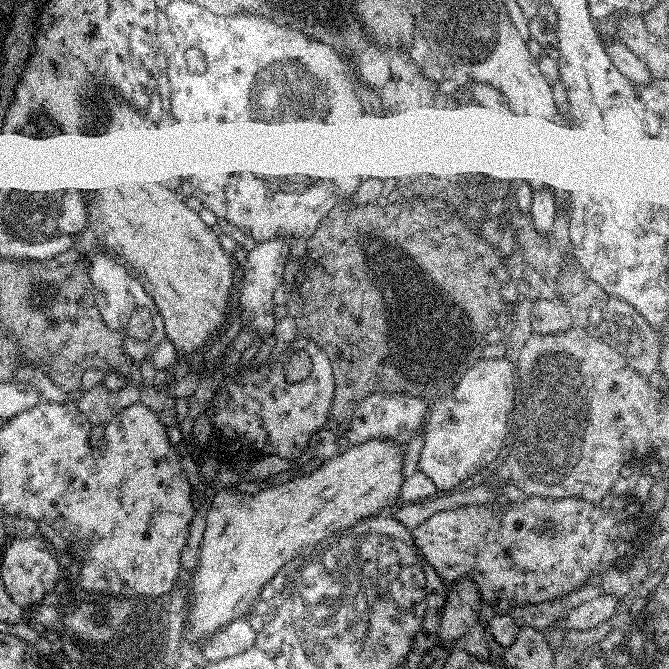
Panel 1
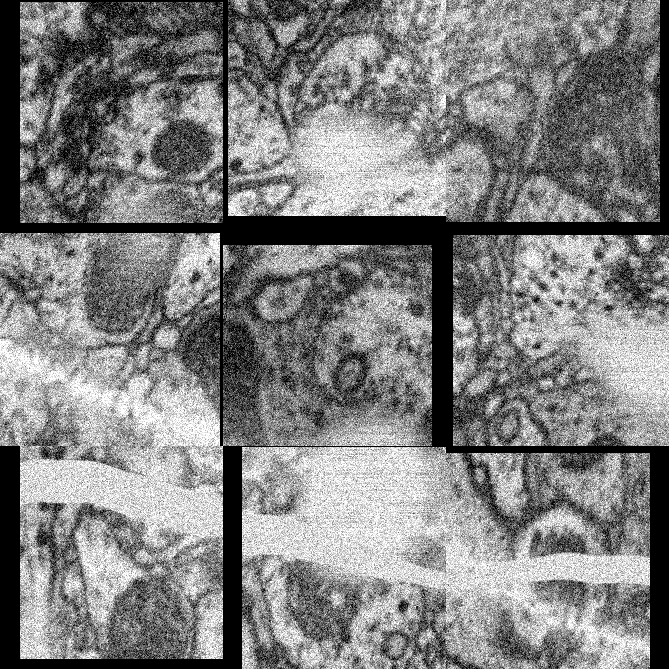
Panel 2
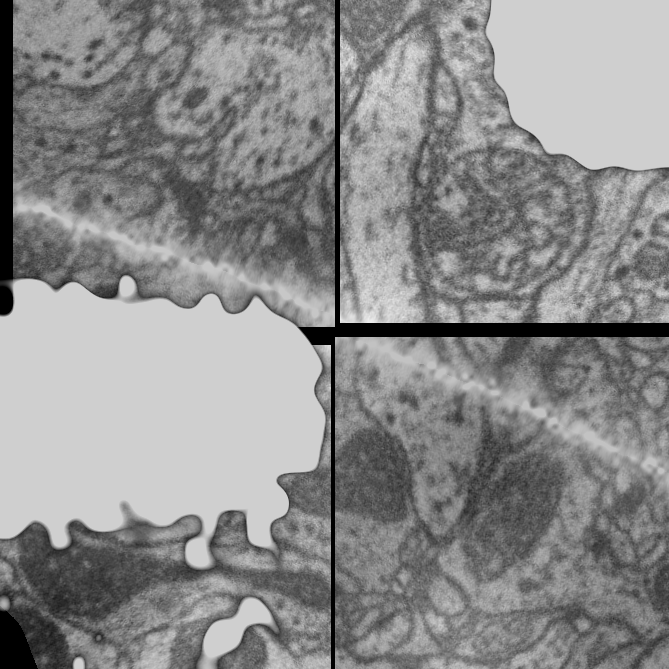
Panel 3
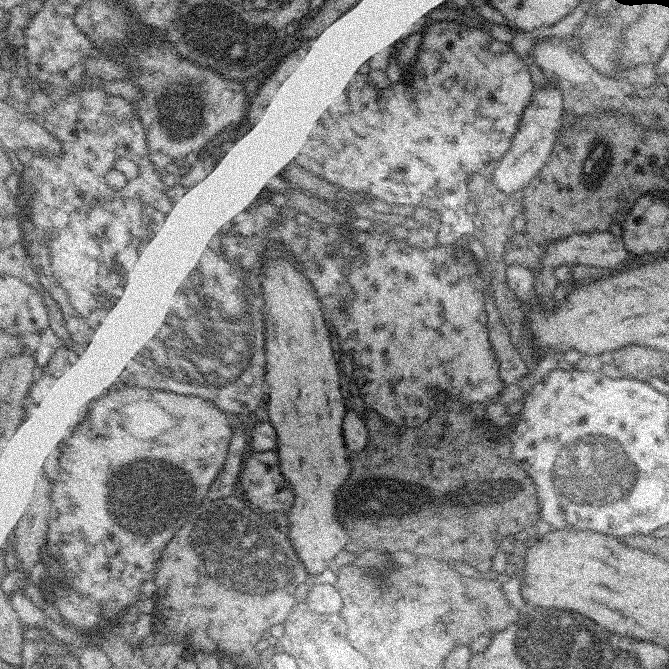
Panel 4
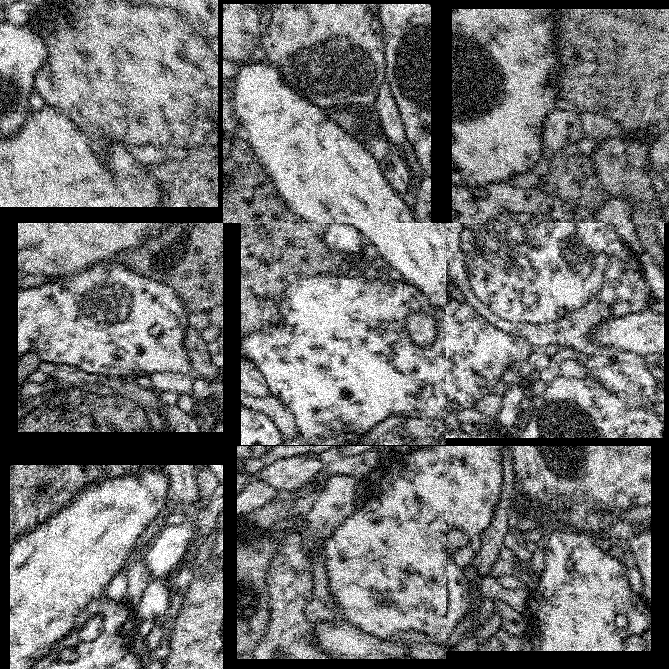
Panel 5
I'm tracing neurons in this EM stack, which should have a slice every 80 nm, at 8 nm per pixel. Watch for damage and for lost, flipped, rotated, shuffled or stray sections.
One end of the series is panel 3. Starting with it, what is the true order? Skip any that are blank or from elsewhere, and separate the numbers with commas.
3, 1, 2, 4, 5

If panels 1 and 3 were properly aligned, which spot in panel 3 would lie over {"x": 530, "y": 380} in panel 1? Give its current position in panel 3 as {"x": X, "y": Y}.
{"x": 465, "y": 532}

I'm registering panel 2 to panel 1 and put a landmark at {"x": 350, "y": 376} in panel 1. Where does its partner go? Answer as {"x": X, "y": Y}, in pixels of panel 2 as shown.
{"x": 299, "y": 344}

